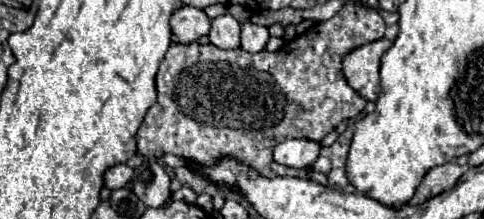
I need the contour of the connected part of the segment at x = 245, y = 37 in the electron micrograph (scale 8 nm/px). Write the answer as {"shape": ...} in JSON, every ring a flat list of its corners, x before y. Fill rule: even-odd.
{"shape":[[245,22,241,30,241,48,245,52,261,52,269,40,269,30,265,26,257,26,253,22]]}

